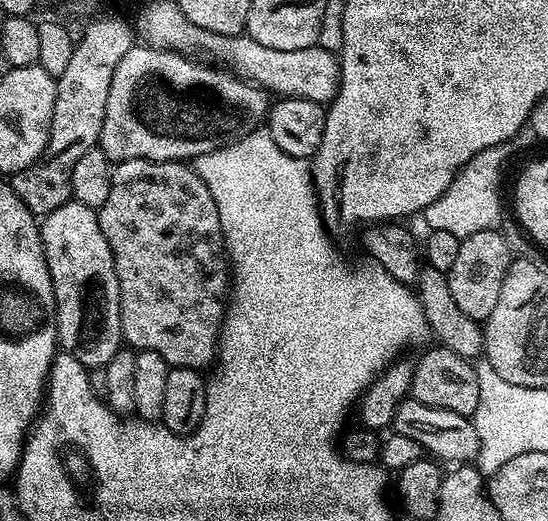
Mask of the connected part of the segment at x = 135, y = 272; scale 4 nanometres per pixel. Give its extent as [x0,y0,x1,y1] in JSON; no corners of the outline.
[97,158,233,369]

